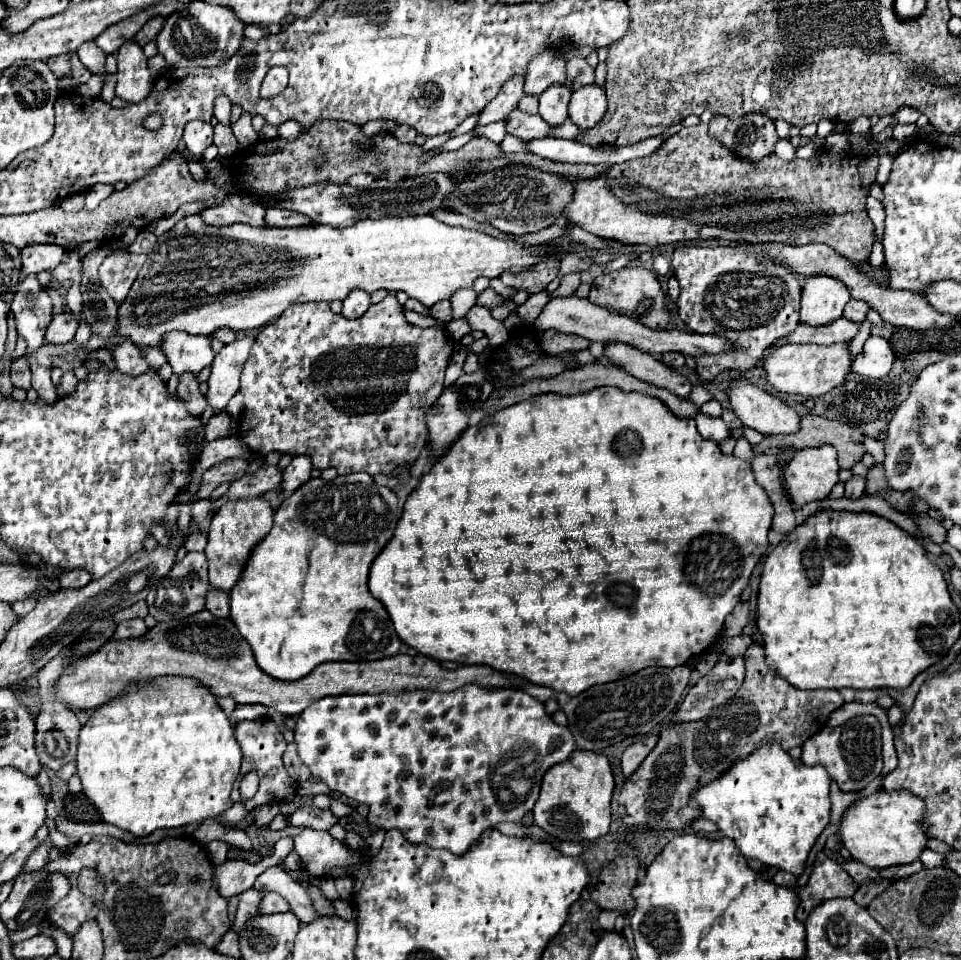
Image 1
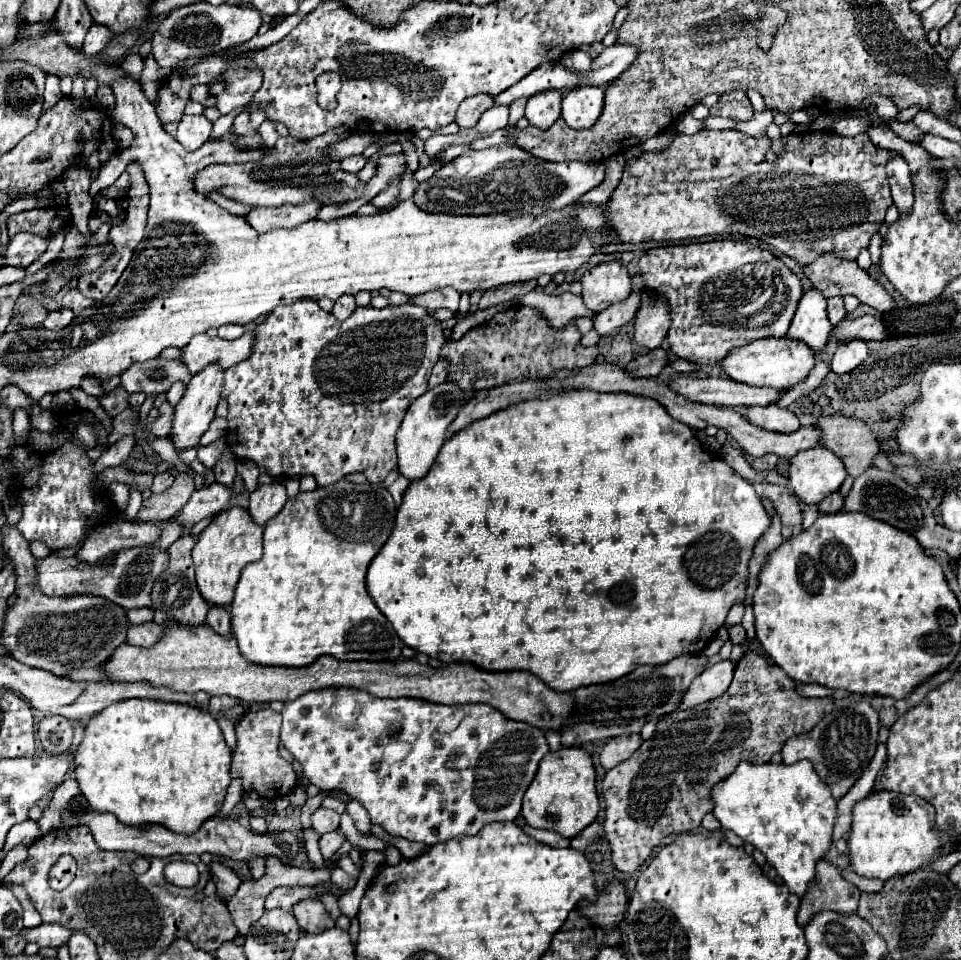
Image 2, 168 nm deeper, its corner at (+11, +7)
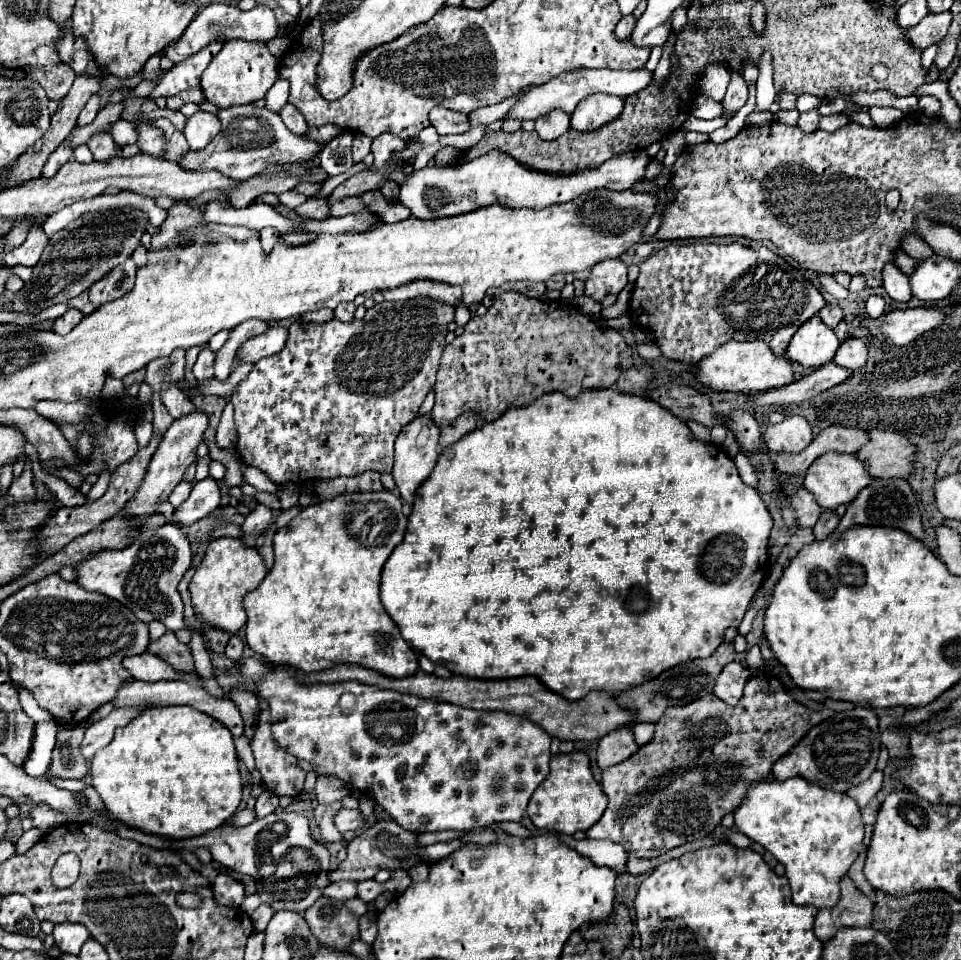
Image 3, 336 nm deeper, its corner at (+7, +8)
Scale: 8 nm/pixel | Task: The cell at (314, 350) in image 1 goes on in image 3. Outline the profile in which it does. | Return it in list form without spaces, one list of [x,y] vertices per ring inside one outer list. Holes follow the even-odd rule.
[[[414,297],[408,301],[382,301],[370,307],[364,315],[364,319],[354,319],[348,323],[342,323],[338,319],[332,319],[322,325],[306,325],[302,321],[292,323],[288,343],[284,351],[278,355],[260,359],[254,365],[254,371],[238,385],[236,393],[230,397],[230,403],[234,405],[234,421],[238,431],[238,445],[236,451],[240,453],[242,461],[246,465],[262,469],[276,485],[286,483],[298,483],[298,481],[310,481],[310,479],[334,479],[334,477],[356,477],[364,471],[380,471],[390,473],[392,471],[392,453],[394,453],[394,441],[404,425],[408,425],[422,405],[424,397],[434,389],[436,383],[436,371],[440,367],[440,355],[444,349],[444,339],[448,333],[448,323],[454,321],[456,307],[442,303],[432,297]]]

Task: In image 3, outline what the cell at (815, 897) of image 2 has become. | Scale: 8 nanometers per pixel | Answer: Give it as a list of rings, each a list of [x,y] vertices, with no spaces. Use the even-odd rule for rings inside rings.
[[[850,877],[840,881],[842,897],[834,909],[820,909],[814,933],[822,943],[828,943],[842,927],[870,927],[872,925],[872,909],[874,901],[866,897]]]

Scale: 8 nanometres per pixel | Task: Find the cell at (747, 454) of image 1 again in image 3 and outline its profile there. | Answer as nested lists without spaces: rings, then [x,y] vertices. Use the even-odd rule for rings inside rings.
[[[740,451],[738,455],[736,455],[736,467],[738,467],[738,473],[740,473],[740,477],[742,477],[742,481],[746,483],[746,485],[752,485],[752,487],[756,487],[756,483],[758,483],[758,477],[756,477],[756,473],[754,473],[754,469],[752,469],[752,465],[750,465],[750,461],[744,457],[744,453]]]

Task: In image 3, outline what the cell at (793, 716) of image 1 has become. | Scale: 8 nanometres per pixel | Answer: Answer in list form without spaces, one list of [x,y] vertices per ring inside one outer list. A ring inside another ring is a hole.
[[[758,675],[748,681],[744,697],[736,707],[724,705],[716,699],[716,695],[706,695],[696,703],[680,707],[680,711],[682,713],[676,713],[676,717],[660,717],[654,739],[640,747],[636,755],[602,771],[602,787],[608,795],[608,809],[602,819],[586,831],[588,839],[610,839],[620,843],[628,853],[638,853],[642,859],[656,859],[674,847],[696,841],[696,837],[704,839],[720,825],[726,813],[732,813],[740,807],[740,803],[744,803],[744,795],[752,783],[764,781],[770,775],[772,765],[782,755],[786,755],[814,725],[834,713],[832,709],[810,711],[802,703],[794,701],[778,679],[766,675]]]

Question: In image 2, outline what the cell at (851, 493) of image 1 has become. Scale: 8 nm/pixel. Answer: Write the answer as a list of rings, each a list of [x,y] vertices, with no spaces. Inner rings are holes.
[[[836,490],[836,492],[828,494],[828,496],[818,504],[818,508],[820,508],[820,514],[834,514],[834,512],[842,510],[842,504],[844,504],[844,496],[840,494],[840,490]]]

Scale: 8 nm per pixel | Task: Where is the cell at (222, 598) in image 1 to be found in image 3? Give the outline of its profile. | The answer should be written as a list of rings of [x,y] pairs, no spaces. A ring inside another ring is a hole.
[[[232,635],[230,637],[230,643],[226,647],[226,657],[230,661],[238,661],[242,657],[242,649],[244,649],[244,643],[240,641],[240,637],[238,635]]]

